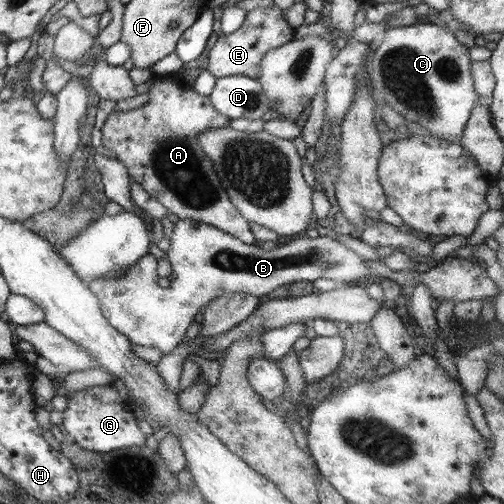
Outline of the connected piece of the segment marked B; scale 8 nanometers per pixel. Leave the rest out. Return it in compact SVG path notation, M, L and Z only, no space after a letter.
M178 218L175 224L168 228L168 238L169 262L173 276L169 287L162 288L157 284L156 260L149 253L141 256L119 279L95 279L87 282L89 290L97 296L101 314L111 327L119 331L132 345L155 348L163 355L169 354L171 349L181 342L187 326L194 321L195 314L198 314L205 304L209 304L211 298L223 296L227 292L241 292L259 297L282 284L291 284L299 280L313 282L317 278L329 278L338 285L348 285L353 284L361 276L369 276L369 269L363 265L361 256L336 238L331 238L331 235L309 238L303 233L294 236L280 247L250 245L207 223Z

